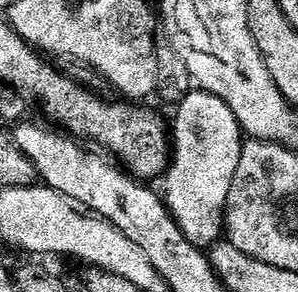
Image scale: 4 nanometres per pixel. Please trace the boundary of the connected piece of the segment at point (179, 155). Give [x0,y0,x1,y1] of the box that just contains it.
[164,90,244,250]

